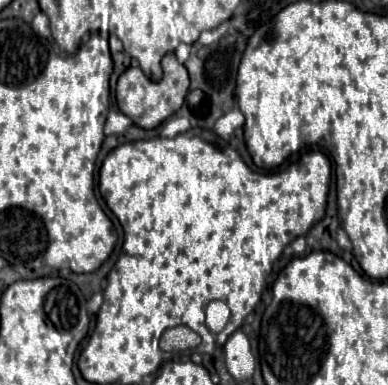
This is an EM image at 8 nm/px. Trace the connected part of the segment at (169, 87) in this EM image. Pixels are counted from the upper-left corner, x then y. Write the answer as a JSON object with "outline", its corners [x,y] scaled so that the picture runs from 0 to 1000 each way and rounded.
{"outline":[[[436,135],[420,151],[420,203],[415,203],[415,213],[394,218],[394,208],[369,197],[358,171],[332,171],[302,208],[296,249],[302,249],[302,270],[307,270],[312,291],[322,301],[332,301],[343,312],[343,322],[353,322],[363,332],[405,332],[425,306],[436,306],[441,296],[451,296],[466,281],[466,270],[482,249],[482,234],[487,234],[482,182],[451,151],[451,140]]]}

